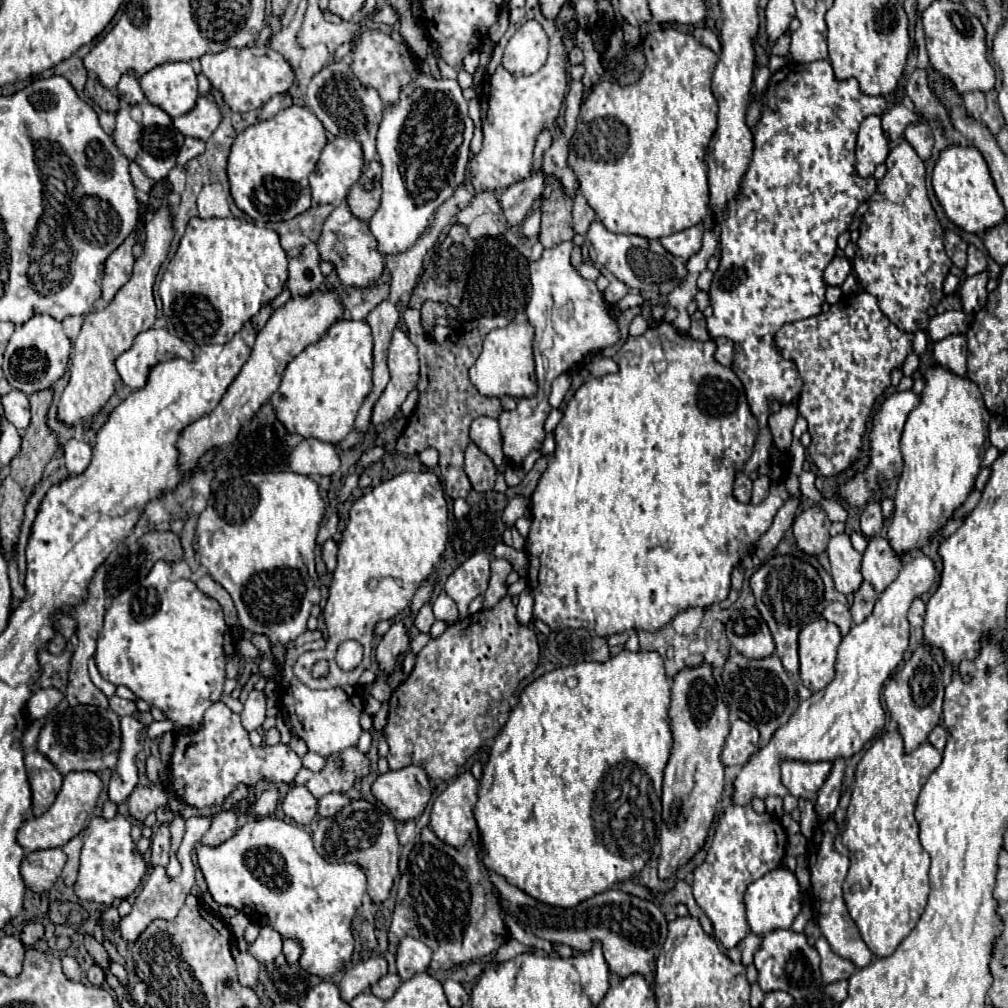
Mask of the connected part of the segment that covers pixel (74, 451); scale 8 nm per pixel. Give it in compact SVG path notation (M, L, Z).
M71 438L65 446L65 466L69 474L81 474L91 462L91 446L83 440Z

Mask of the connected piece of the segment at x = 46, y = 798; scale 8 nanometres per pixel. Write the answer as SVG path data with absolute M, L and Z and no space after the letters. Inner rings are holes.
M31 750L25 754L25 766L33 790L33 806L47 810L55 802L57 792L61 790L63 776L47 756L39 754L39 750Z

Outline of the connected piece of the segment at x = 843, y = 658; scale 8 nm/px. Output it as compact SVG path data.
M915 554L903 564L897 580L891 586L887 586L887 590L875 602L873 612L861 624L853 624L849 634L843 636L843 640L839 644L839 654L837 654L839 662L837 662L837 668L835 668L833 682L827 688L815 692L811 698L801 700L801 704L797 706L797 710L789 718L789 722L779 726L779 730L775 730L771 742L767 746L763 746L761 750L757 750L747 760L747 764L741 768L739 776L733 782L733 794L731 794L733 804L739 804L739 806L751 804L751 800L755 796L761 798L761 800L765 800L767 796L785 796L787 788L781 784L781 770L779 770L781 760L811 760L811 762L831 760L833 762L837 756L839 758L851 758L875 734L879 734L883 730L886 713L881 708L881 690L883 690L887 678L895 672L895 668L903 660L903 654L905 654L907 644L909 644L907 610L919 594L927 592L933 586L933 580L935 580L935 566L933 566L933 560L927 558L925 554Z

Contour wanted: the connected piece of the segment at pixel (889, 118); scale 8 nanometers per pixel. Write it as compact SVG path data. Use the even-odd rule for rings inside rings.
M893 106L889 112L885 112L881 116L881 122L883 122L883 132L887 134L889 142L897 142L903 134L903 130L907 128L907 124L911 122L917 122L919 114L913 112L913 110L907 110L905 106Z

